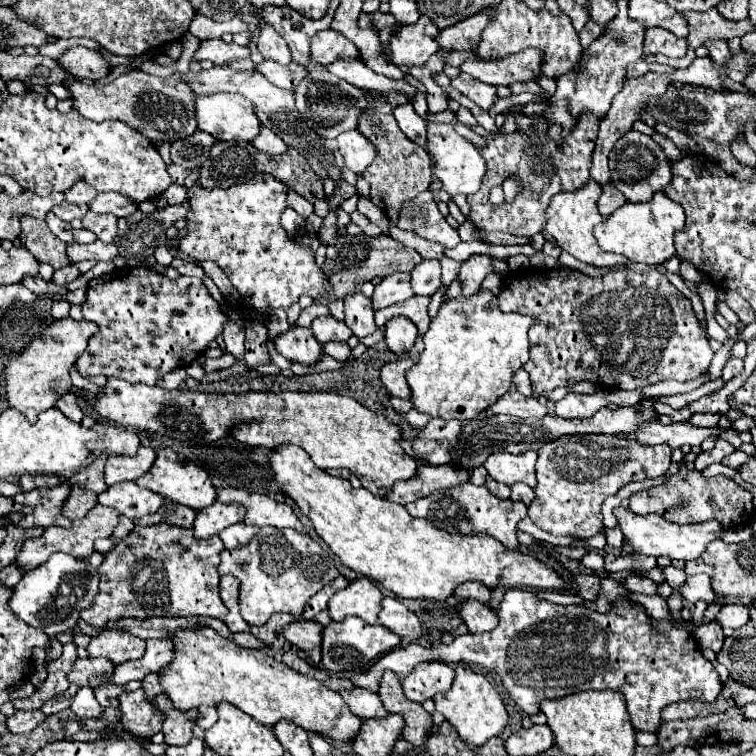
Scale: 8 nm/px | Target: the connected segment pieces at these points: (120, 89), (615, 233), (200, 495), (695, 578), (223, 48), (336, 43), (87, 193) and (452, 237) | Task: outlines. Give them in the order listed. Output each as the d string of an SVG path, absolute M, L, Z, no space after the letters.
M128 71L104 87L94 83L64 83L74 95L74 107L92 121L118 119L142 131L150 141L168 141L190 137L198 131L196 113L194 113L194 97L196 93L188 87L184 73L174 73L172 77L156 77L144 71Z
M658 191L650 201L632 203L626 201L614 215L610 215L602 225L594 229L594 237L604 251L620 253L632 263L646 263L646 265L660 265L672 255L674 249L674 235L676 231L684 231L686 215L680 203L672 201L666 193Z
M170 447L158 451L158 457L156 457L152 469L146 475L142 475L136 483L140 487L146 487L146 489L154 491L154 493L160 493L162 497L166 497L174 503L188 505L192 509L204 509L204 507L208 507L216 501L216 489L214 489L208 473L204 469L200 469L196 463L182 459Z
M690 575L686 579L686 585L680 589L680 593L688 603L696 603L700 599L704 599L706 603L712 603L718 599L718 595L710 587L708 575Z
M208 39L208 41L200 43L194 59L196 61L210 59L216 65L224 65L226 61L234 61L234 59L248 57L248 55L250 55L248 47L240 47L236 43L224 43L222 39Z
M326 29L312 37L312 57L324 65L332 65L338 59L358 61L360 49L352 41L348 41L342 33Z
M76 183L76 187L72 187L66 195L68 203L92 203L92 199L98 195L92 187L84 185L84 183Z
M424 191L416 199L404 203L398 215L398 227L414 231L422 239L436 241L446 249L452 249L462 241L456 229L452 229L438 211L430 191Z

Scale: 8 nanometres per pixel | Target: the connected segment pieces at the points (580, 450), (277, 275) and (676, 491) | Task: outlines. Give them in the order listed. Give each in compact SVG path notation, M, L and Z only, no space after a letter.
M566 435L538 449L536 499L528 517L552 535L592 537L604 529L600 505L630 481L660 477L670 467L668 445L646 445L618 435Z
M256 173L242 185L228 189L208 191L194 185L188 191L188 233L178 239L178 249L196 257L196 261L214 261L220 265L230 283L242 293L240 313L244 317L268 317L276 309L288 309L300 295L316 297L330 289L314 261L314 251L288 239L280 227L286 193L286 185L268 173Z
M682 467L676 475L668 479L666 485L646 489L646 491L636 491L630 497L630 509L638 515L648 515L656 513L662 515L668 521L674 523L694 523L694 521L706 521L706 519L716 519L720 521L726 529L734 529L744 525L752 515L754 515L754 505L752 505L752 493L736 485L734 479L716 475L716 477L704 477L700 471L688 471Z

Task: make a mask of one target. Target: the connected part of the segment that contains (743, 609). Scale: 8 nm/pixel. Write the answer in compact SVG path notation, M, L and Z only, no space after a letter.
M724 605L716 615L716 621L724 629L738 629L748 623L748 607L746 605Z

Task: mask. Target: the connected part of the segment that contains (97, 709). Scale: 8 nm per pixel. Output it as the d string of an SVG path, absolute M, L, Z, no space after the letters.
M82 687L72 699L70 699L70 709L82 717L82 719L90 719L90 717L100 717L102 707L98 705L98 701L92 695L90 687Z

